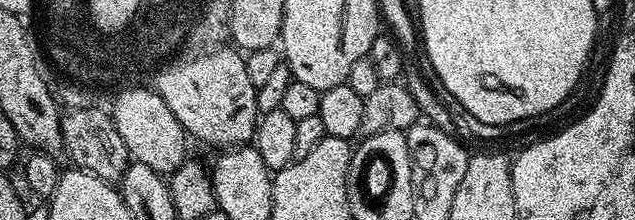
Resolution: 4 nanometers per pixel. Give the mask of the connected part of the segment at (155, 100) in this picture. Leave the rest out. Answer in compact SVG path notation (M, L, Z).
M131 86L123 90L109 106L111 119L115 121L117 132L121 132L121 140L125 140L128 155L134 161L153 168L153 172L164 176L171 175L183 162L188 161L187 142L189 135L183 125L169 112L169 104L154 89L143 86Z

